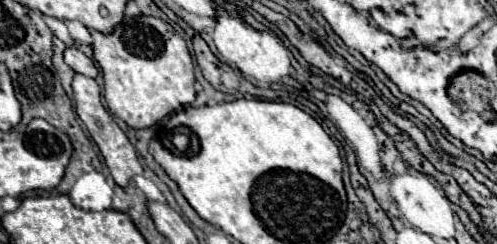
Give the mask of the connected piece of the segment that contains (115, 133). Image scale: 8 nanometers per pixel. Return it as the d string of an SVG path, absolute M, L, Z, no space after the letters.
M75 75L73 77L73 95L75 95L75 109L77 109L77 115L81 117L81 121L85 123L85 127L89 129L89 135L93 137L93 141L97 143L115 183L119 187L127 187L129 185L129 179L133 175L139 175L143 173L143 167L137 159L137 151L135 147L131 145L131 141L127 139L127 135L121 131L121 127L113 121L113 117L109 115L109 111L103 107L101 103L101 91L99 91L99 85L95 83L95 79L91 77L85 77L85 75Z

